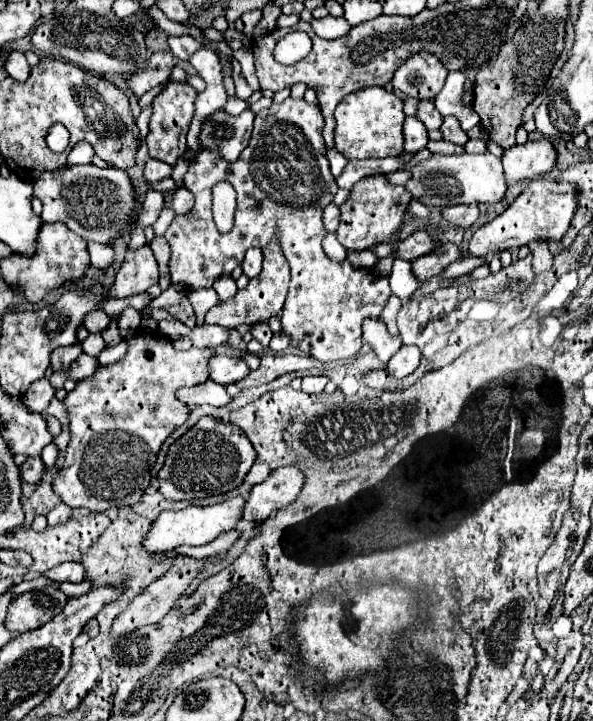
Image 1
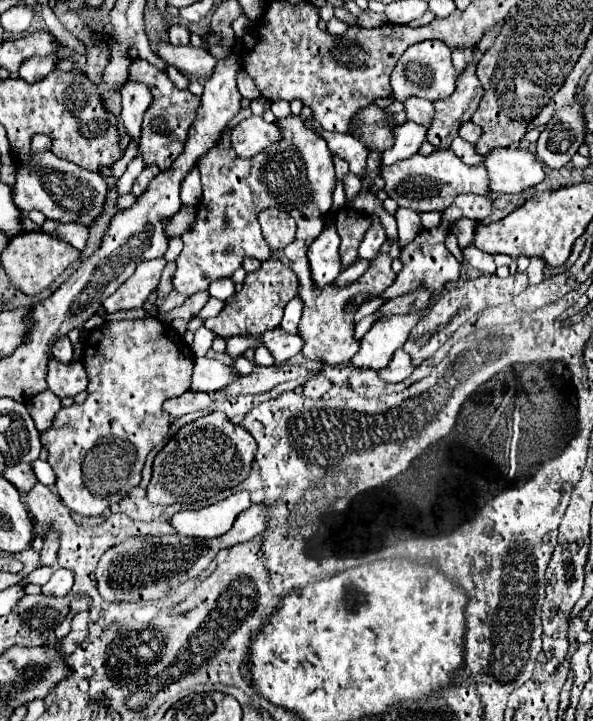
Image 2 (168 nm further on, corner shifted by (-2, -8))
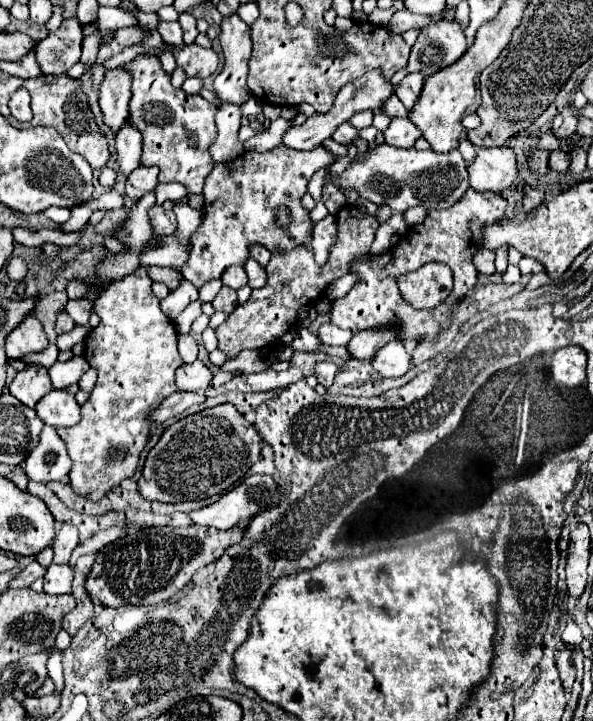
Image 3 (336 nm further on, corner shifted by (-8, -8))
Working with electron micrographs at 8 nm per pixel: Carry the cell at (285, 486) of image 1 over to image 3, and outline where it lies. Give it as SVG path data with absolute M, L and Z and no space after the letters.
M238 524L236 528L230 528L228 532L220 532L216 528L200 528L200 526L188 526L188 528L174 528L174 526L152 526L144 530L130 532L128 536L112 542L106 546L88 578L86 578L86 590L90 598L100 600L104 606L126 606L126 604L160 604L170 598L170 594L182 590L186 584L190 584L192 576L216 562L224 550L232 544L238 544L238 538L244 538L248 524Z

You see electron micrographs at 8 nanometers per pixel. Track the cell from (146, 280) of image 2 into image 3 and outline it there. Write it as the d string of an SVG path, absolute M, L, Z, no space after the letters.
M140 266L134 274L104 288L104 292L100 294L100 300L96 300L96 314L102 320L98 328L94 328L86 338L84 358L88 360L92 368L96 368L98 382L90 398L86 400L86 404L82 404L80 408L82 420L76 426L56 430L58 436L64 440L68 454L72 458L72 470L68 474L70 486L84 500L98 502L104 496L108 496L110 490L120 486L122 480L134 476L140 452L146 448L152 434L150 432L150 426L154 424L152 412L160 406L160 402L166 396L178 390L174 376L176 376L176 370L184 362L176 348L176 340L178 340L176 324L170 322L168 316L160 310L158 298L154 296L150 286L152 286L152 280L148 276L148 266Z

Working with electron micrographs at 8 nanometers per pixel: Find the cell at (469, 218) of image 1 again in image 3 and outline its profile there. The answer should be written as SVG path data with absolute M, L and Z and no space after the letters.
M412 208L410 212L406 212L406 214L404 214L404 218L406 218L406 222L408 222L410 226L416 226L416 224L424 222L424 220L426 220L426 216L428 216L428 212L426 212L424 208Z

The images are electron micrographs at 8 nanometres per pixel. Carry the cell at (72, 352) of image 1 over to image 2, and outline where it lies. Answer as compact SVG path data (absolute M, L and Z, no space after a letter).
M62 336L52 344L52 356L66 364L72 362L72 342L68 340L68 336Z

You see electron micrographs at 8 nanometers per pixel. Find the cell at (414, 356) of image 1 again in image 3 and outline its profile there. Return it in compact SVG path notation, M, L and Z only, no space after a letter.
M392 342L382 346L376 352L372 366L384 378L398 378L410 370L412 360L410 360L410 354L404 350L402 342Z

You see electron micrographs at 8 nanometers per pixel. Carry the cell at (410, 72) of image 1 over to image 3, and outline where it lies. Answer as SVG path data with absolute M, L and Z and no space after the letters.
M438 22L420 30L416 44L412 46L406 76L420 72L424 78L452 66L464 56L468 44L458 22Z

